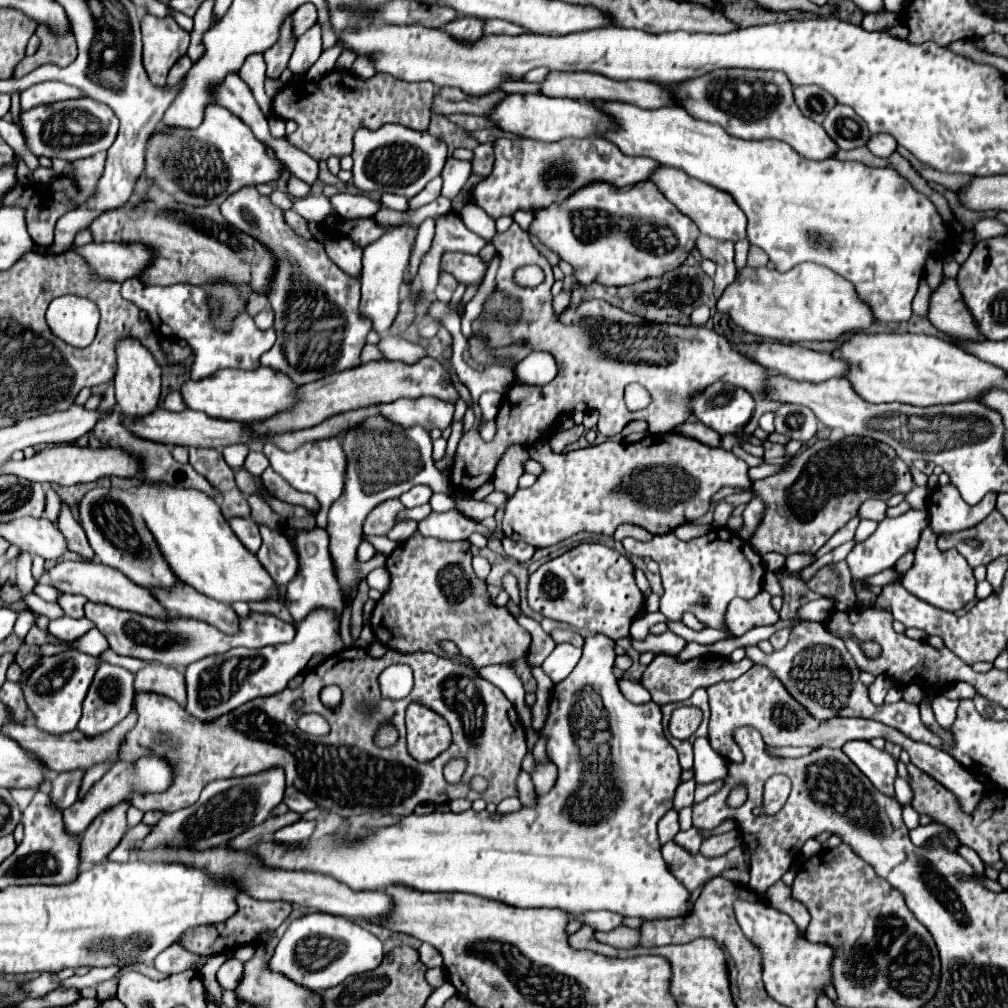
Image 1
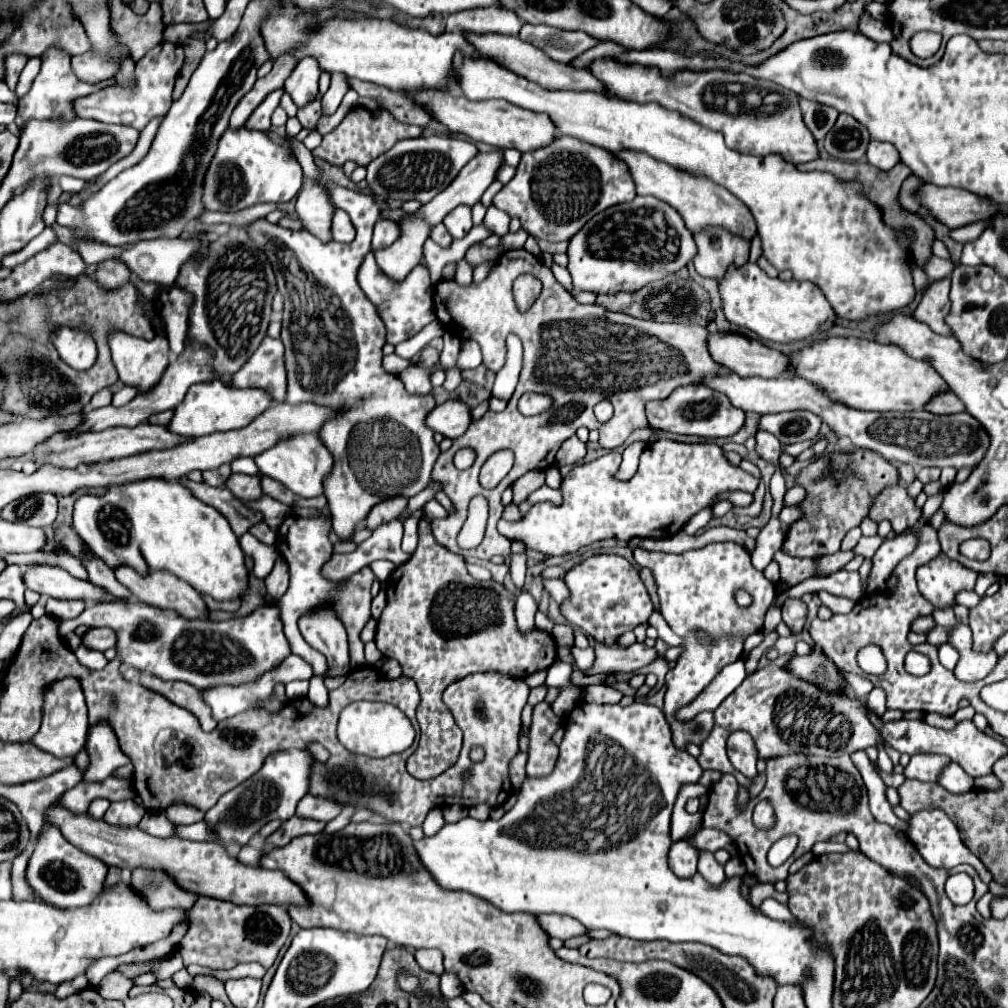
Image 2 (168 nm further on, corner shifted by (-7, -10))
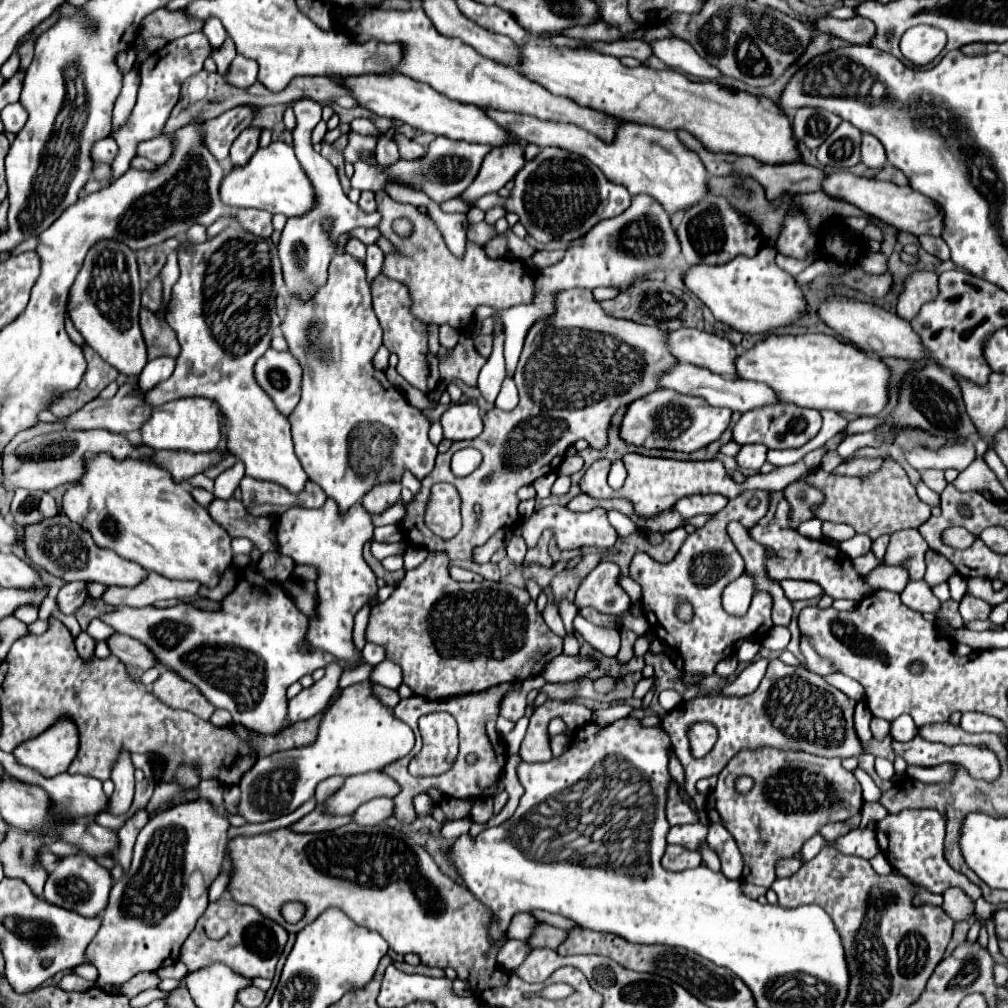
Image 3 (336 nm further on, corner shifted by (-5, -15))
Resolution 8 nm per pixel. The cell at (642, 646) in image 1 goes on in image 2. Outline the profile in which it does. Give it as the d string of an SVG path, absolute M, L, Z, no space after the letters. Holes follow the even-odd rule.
M633 644L627 648L621 646L595 646L595 666L591 668L589 674L599 674L599 672L635 672L643 666L649 666L655 662L657 650L649 648L645 644Z

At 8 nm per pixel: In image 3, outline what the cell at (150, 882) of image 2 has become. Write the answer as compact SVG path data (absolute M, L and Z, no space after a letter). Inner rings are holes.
M197 799L193 803L177 805L153 817L141 829L141 833L137 835L131 869L121 881L113 885L109 905L101 917L101 927L93 937L91 945L87 947L89 961L99 971L99 983L97 983L99 987L103 987L105 983L121 985L141 971L157 971L179 959L181 945L193 931L197 919L207 909L207 883L203 877L209 877L209 883L213 883L213 879L221 873L227 847L227 829L229 819L223 813L219 813L209 799ZM195 873L199 873L203 879L203 889L197 895L193 895L189 889L191 875Z

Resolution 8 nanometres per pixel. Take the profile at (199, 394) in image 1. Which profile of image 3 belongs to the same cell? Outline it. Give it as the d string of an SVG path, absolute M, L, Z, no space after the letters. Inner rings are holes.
M183 397L153 407L151 417L141 427L141 441L143 445L155 451L189 451L189 453L215 451L221 441L219 407L203 397Z

